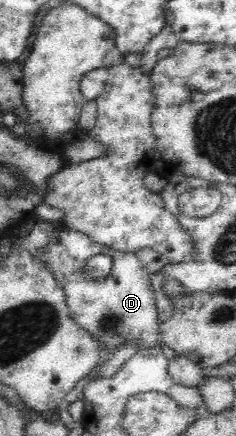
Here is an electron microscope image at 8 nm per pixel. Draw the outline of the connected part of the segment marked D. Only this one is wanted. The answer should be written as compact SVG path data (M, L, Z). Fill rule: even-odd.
M63 227L53 235L51 244L43 253L43 262L47 264L47 269L55 277L56 283L62 285L72 320L79 328L87 330L93 340L101 342L105 353L131 340L139 340L139 346L143 348L160 344L151 275L134 253L121 252L91 242L87 235ZM98 254L112 258L111 274L103 280L85 280L84 274L78 273L78 270L86 260Z

